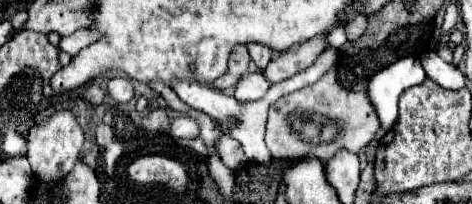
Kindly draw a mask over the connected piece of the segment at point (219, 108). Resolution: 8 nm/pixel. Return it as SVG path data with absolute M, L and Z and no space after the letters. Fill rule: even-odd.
M173 80L173 90L177 92L177 96L187 106L203 110L205 114L215 118L225 130L229 130L229 136L235 138L243 146L243 152L245 152L245 156L251 164L269 164L273 160L271 152L267 150L265 140L263 140L263 136L265 136L265 114L267 114L267 106L269 106L267 98L261 98L261 100L255 100L255 102L241 102L235 96L225 94L217 88L211 88L211 86L199 84L199 82L181 82L181 80Z

